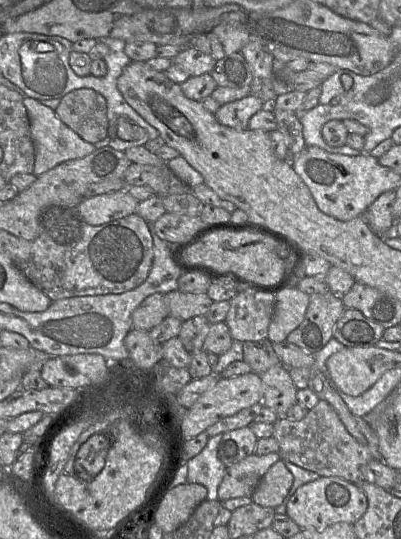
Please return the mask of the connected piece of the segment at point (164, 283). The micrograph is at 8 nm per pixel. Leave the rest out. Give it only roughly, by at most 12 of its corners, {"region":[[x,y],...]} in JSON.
{"region":[[156,235],[153,238],[154,258],[145,282],[158,286],[159,292],[178,290],[179,268],[169,254],[170,243]]}

